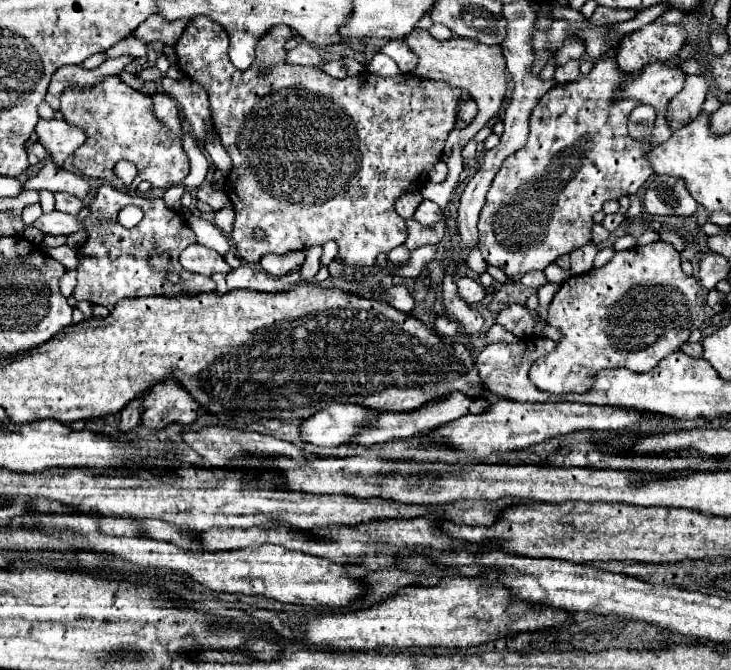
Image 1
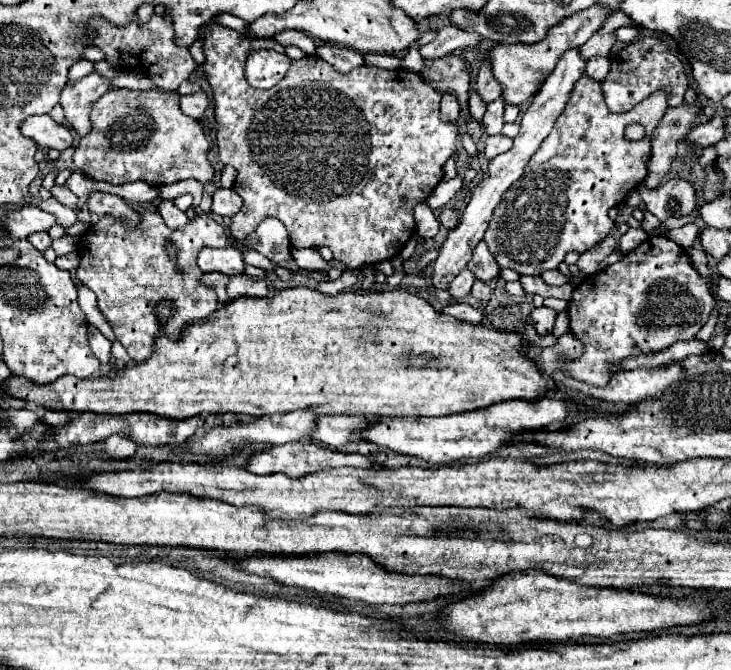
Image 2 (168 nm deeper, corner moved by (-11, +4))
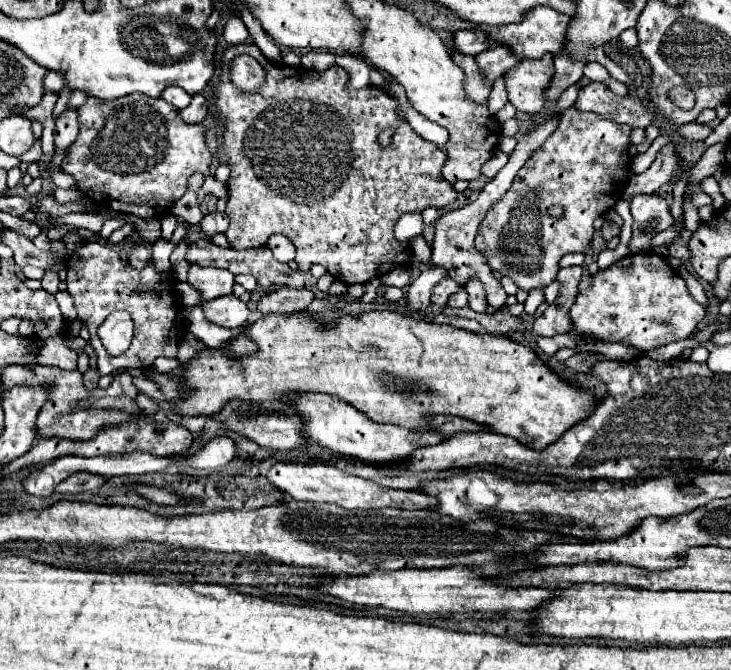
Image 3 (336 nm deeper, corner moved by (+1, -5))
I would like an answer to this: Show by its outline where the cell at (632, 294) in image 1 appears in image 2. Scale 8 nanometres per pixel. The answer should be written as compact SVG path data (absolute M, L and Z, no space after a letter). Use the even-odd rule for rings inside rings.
M652 235L648 241L638 245L634 251L626 253L622 261L606 267L604 271L586 277L576 289L574 299L570 299L568 315L570 315L570 331L584 343L584 355L576 361L566 361L566 375L578 381L586 381L590 385L606 385L610 381L610 365L620 367L624 357L640 355L640 353L656 353L670 347L676 341L694 339L702 325L708 321L710 311L714 307L714 297L708 291L706 279L698 275L692 267L688 253L664 235Z

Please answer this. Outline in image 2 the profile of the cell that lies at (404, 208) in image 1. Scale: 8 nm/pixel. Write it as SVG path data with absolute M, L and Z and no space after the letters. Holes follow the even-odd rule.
M420 203L418 207L414 207L414 219L416 219L416 233L422 239L434 239L440 223L436 219L436 215L430 211L430 207L426 207L426 203Z

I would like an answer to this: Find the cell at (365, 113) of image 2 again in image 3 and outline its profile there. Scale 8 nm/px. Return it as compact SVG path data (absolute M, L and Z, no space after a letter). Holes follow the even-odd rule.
M246 42L246 44L236 44L236 46L228 46L224 52L232 52L232 54L224 54L222 62L220 62L220 82L212 94L216 112L220 114L222 122L224 122L224 154L226 154L226 164L230 166L230 178L226 182L228 186L228 206L226 206L226 214L230 218L230 228L224 232L230 246L232 248L256 248L256 246L264 246L268 236L272 234L284 234L286 238L292 240L292 244L296 246L296 262L298 268L302 272L310 270L312 264L322 264L336 280L346 282L346 284L364 284L372 278L380 278L386 272L394 270L396 266L402 266L408 262L410 254L408 254L408 244L400 244L394 238L394 224L396 220L406 214L406 212L422 212L426 206L436 206L436 208L444 208L448 204L452 204L456 200L456 192L454 188L442 178L442 166L446 162L446 154L432 142L426 142L422 136L418 136L412 126L408 124L406 118L400 118L398 114L398 100L394 96L390 96L384 88L380 86L366 86L362 90L346 90L346 82L348 82L348 74L344 68L340 66L332 66L326 72L316 72L316 70L306 70L306 68L294 68L294 66L276 66L272 64L256 44ZM238 54L250 54L252 58L256 58L268 72L266 78L266 86L262 86L262 90L258 90L256 94L248 94L248 92L240 92L232 86L230 82L230 68L228 62L230 58L238 56ZM392 128L392 144L382 146L378 142L378 134Z

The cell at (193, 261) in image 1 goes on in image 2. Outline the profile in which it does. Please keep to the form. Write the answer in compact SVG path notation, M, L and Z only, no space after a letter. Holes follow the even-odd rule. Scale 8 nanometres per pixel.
M206 247L200 251L198 255L198 267L204 271L204 273L212 273L212 271L218 271L222 275L240 275L244 273L244 257L238 249L234 247L226 247L226 249L212 249L212 247Z

